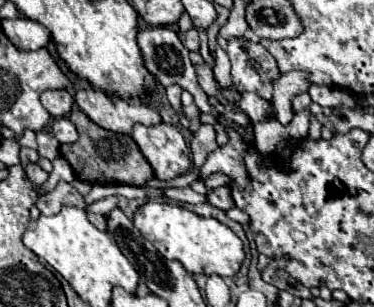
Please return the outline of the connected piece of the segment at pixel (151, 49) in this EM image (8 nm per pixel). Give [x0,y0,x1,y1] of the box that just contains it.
[137,27,219,117]

